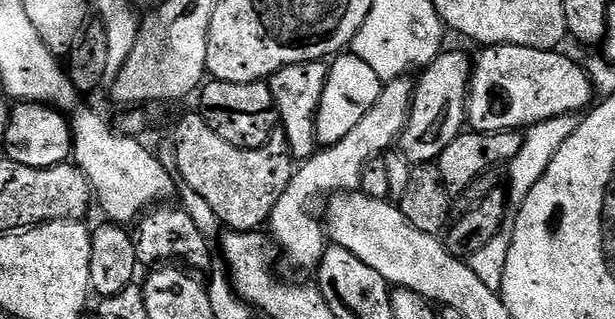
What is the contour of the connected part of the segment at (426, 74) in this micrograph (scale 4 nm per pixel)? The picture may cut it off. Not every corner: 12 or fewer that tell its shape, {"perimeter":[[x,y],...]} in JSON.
{"perimeter":[[441,52],[415,82],[399,152],[435,162],[466,125],[473,58]]}

